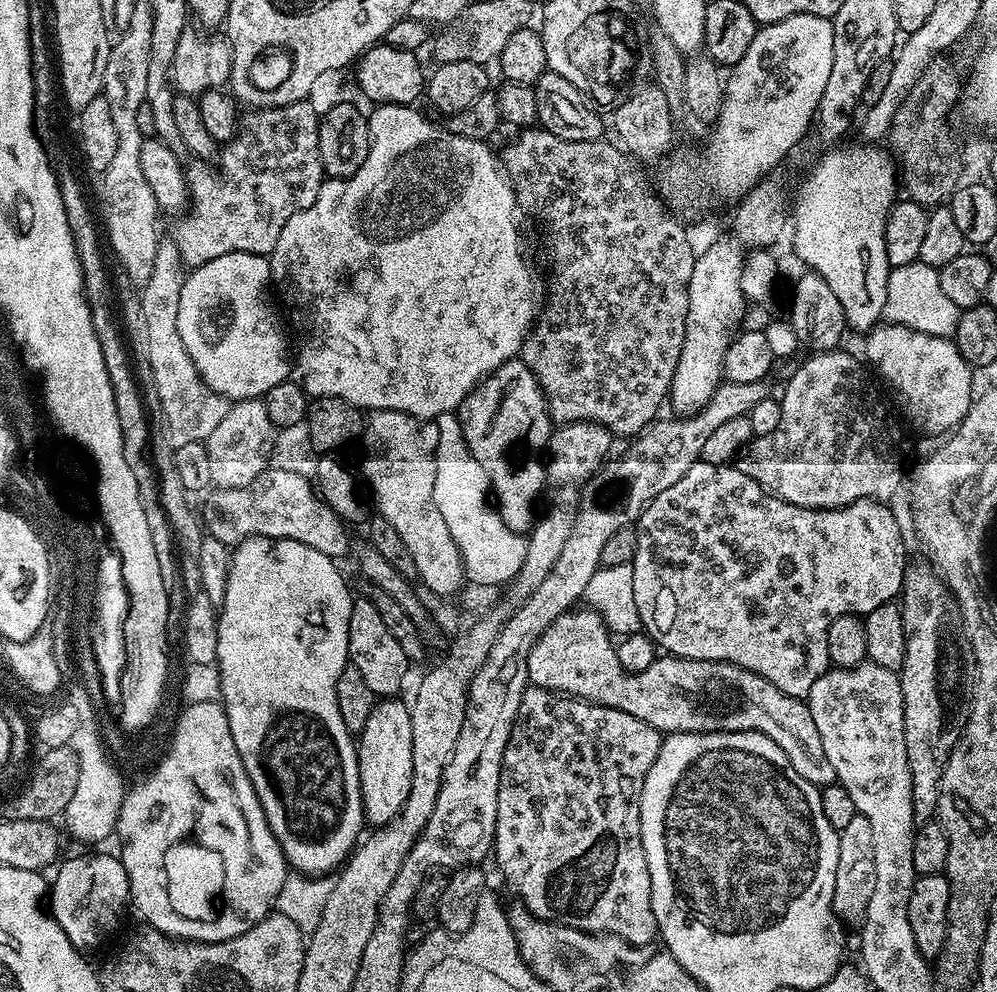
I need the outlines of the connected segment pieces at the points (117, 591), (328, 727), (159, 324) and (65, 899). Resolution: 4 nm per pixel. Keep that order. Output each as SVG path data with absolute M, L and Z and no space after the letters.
M115 552L104 553L99 557L96 568L96 623L90 639L92 652L101 674L103 694L109 707L118 708L121 704L121 680L125 670L124 620L128 610L128 591L122 576L122 562Z
M252 536L235 545L231 553L228 581L225 588L223 607L219 609L216 629L218 630L218 654L216 667L220 669L220 700L224 713L230 722L230 734L234 744L238 746L238 754L242 764L246 766L246 774L254 786L254 794L258 794L258 802L262 802L262 810L266 814L266 822L288 860L289 869L308 878L324 876L327 872L335 873L352 855L361 839L360 831L366 828L364 799L360 789L358 774L358 758L356 757L357 741L353 733L346 730L346 722L342 722L342 714L338 710L338 674L350 663L348 659L348 631L350 630L350 614L354 603L354 595L348 589L342 573L336 569L337 561L326 554L318 554L310 546L293 540L275 540L265 536Z
M160 242L157 243L156 253L154 254L154 270L150 274L150 278L147 283L142 286L142 291L144 292L140 296L140 312L144 315L144 336L148 339L148 368L152 371L152 384L156 387L156 396L160 399L160 412L164 415L164 424L168 427L168 432L170 435L176 439L175 443L177 445L185 444L186 442L204 442L207 441L210 434L214 434L214 430L217 429L218 424L222 422L222 418L226 418L228 409L230 407L230 402L225 396L219 396L219 394L213 390L210 386L206 386L206 382L198 374L198 370L194 366L194 362L190 358L190 354L186 354L186 346L182 346L182 338L178 338L178 298L182 294L182 286L184 285L184 278L186 272L182 267L180 262L180 255L176 249L175 244L171 242Z
M96 850L93 856L72 856L68 861L65 862L64 865L61 863L59 867L55 869L56 877L53 880L50 880L50 915L55 918L58 922L58 926L62 926L62 930L66 934L66 938L70 938L70 942L76 948L81 950L89 950L88 948L96 948L100 943L103 942L104 939L107 938L108 935L111 934L112 931L116 928L116 923L120 920L120 915L124 912L124 907L129 907L130 904L130 893L128 891L128 875L126 874L126 870L122 866L122 862L120 861L119 855L112 854L112 856L107 856L106 853L100 852L104 850Z

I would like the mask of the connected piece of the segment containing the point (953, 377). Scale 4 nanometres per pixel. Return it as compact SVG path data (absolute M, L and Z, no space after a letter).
M881 322L863 340L863 359L870 368L872 363L871 371L876 371L905 400L909 418L922 431L943 437L964 421L974 399L974 372L949 337L922 334L901 324Z

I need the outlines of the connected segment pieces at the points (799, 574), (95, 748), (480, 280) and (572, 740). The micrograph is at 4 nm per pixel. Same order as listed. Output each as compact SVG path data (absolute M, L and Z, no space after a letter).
M697 460L682 478L678 478L678 482L674 482L674 486L662 490L662 494L658 494L654 502L644 507L644 513L634 525L637 536L637 548L631 560L634 570L634 606L638 606L643 631L649 633L667 655L681 656L687 660L725 660L728 664L737 664L766 678L774 686L778 686L781 694L807 697L814 682L818 682L820 675L830 667L826 650L829 620L839 616L863 617L870 610L878 610L878 606L893 603L901 595L904 571L909 566L910 557L904 549L900 524L888 507L887 503L879 500L858 500L841 508L803 508L786 502L771 492L765 492L758 481L742 474L739 466Z
M82 729L74 734L70 743L76 752L80 773L78 774L78 790L74 790L74 798L70 798L70 806L66 806L63 819L72 827L72 836L84 844L100 846L104 839L116 831L116 823L120 817L120 807L124 801L126 783L120 777L121 770L110 759L103 742L93 729Z
M382 104L374 108L368 117L372 145L366 154L366 162L358 166L358 174L345 180L325 179L318 190L318 198L282 226L276 248L270 253L270 263L275 291L280 291L292 319L292 328L300 339L298 376L300 372L299 379L309 397L342 398L361 410L398 410L410 414L415 420L434 422L438 414L456 412L480 381L498 370L498 366L519 357L520 348L538 319L538 308L536 312L536 280L520 253L516 192L501 157L497 153L495 156L483 140L462 138L440 124L431 124L418 109L406 104Z
M530 686L524 691L510 742L504 751L504 761L500 763L494 860L496 856L496 864L504 871L505 878L520 891L519 899L524 907L530 909L539 920L553 920L556 924L565 924L583 932L620 936L631 944L648 946L657 939L656 919L650 902L650 870L646 866L646 854L642 850L640 799L646 774L650 774L650 766L654 766L654 758L658 758L661 739L662 733L657 728L642 722L642 718L634 718L634 714L626 714L617 708L591 704L588 700L578 700L575 696L565 696L548 688Z

